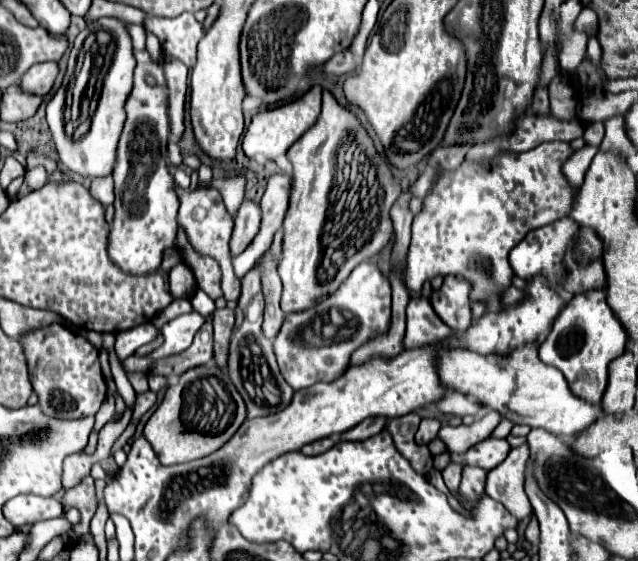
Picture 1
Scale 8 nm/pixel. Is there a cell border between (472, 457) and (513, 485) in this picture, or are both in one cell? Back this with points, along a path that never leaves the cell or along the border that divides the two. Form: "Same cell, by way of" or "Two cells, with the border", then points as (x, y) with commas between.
Two cells, with the border (488, 471), (501, 464), (510, 453), (511, 448)

